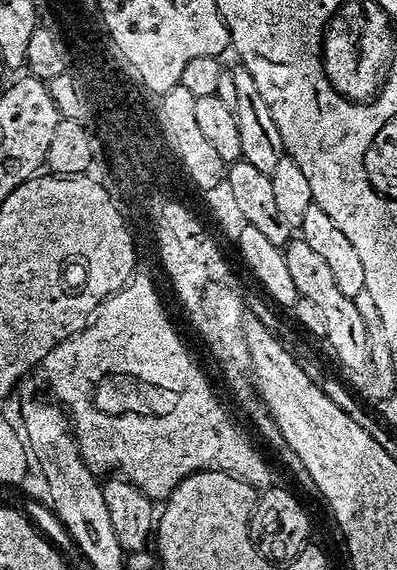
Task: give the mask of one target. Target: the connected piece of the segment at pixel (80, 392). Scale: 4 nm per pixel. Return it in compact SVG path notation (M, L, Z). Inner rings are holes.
M142 271L134 272L132 278L122 289L115 291L111 296L103 301L97 312L89 319L89 324L84 329L80 329L74 337L68 337L63 343L59 343L48 355L43 362L43 370L45 369L45 381L49 384L52 400L65 410L69 423L73 431L73 437L77 440L77 446L81 452L81 457L85 460L86 467L94 475L112 474L112 469L120 476L136 488L139 488L150 499L168 498L173 492L174 487L183 479L190 477L192 473L199 473L203 469L218 469L220 473L229 473L233 477L245 481L249 485L256 487L258 490L264 491L274 484L273 473L269 470L267 462L261 458L261 453L257 449L253 449L253 445L237 430L235 422L229 418L227 410L221 406L221 401L217 398L217 393L213 390L213 385L209 381L205 381L205 373L201 369L197 369L197 361L189 354L187 346L181 342L181 337L177 334L177 329L173 326L171 318L165 314L165 305L161 302L161 297L157 294L157 289L153 286L153 281L147 274Z

